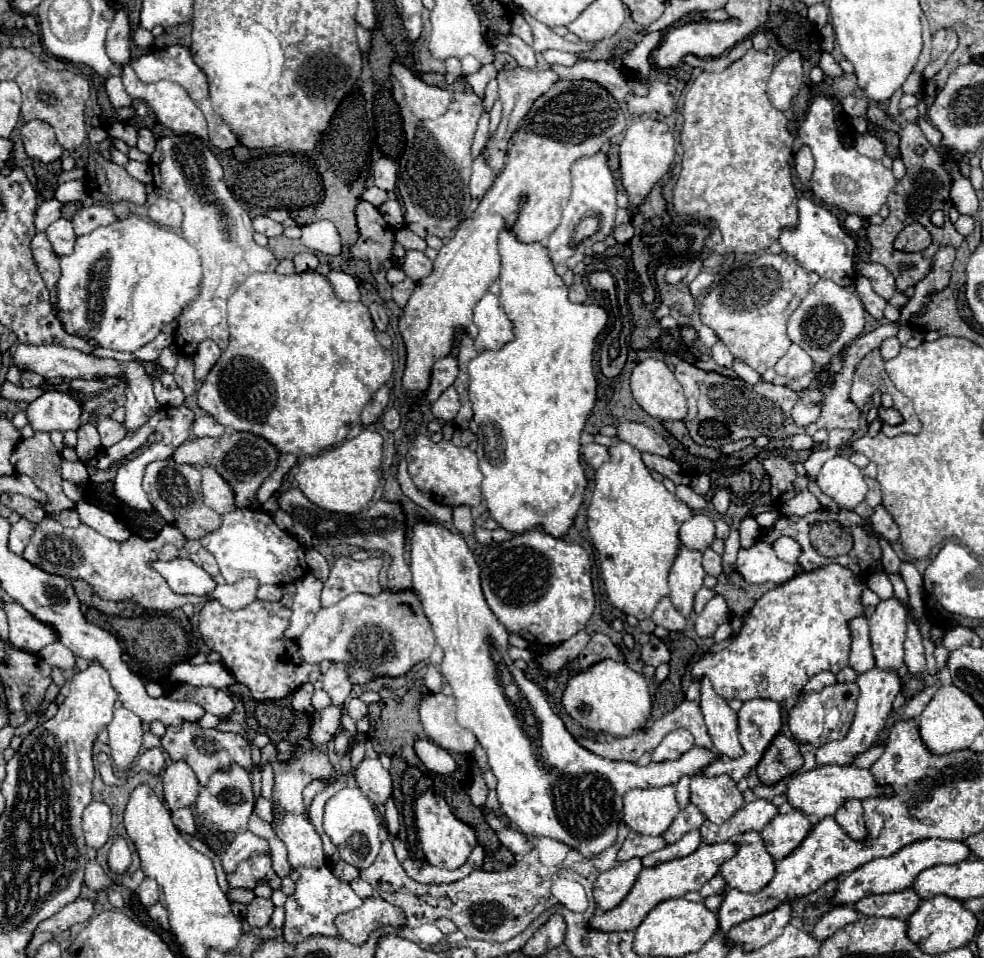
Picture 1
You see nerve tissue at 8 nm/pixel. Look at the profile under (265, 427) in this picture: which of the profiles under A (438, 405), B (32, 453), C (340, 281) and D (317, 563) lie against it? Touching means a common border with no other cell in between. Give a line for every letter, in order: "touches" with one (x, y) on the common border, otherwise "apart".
A: apart
B: apart
C: touches (336, 295)
D: apart

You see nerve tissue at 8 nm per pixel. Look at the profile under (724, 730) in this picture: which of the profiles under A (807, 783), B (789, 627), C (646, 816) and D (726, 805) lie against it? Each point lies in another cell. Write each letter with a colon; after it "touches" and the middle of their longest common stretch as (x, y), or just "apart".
A: apart
B: touches (713, 689)
C: apart
D: apart

